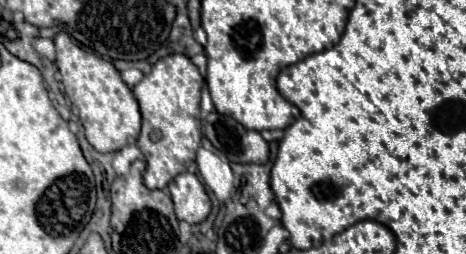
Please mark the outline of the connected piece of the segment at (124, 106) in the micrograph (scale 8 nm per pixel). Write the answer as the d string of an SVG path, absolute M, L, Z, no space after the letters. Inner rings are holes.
M58 32L56 44L56 64L62 74L62 84L72 106L78 108L78 118L86 128L86 140L98 152L116 152L124 146L136 144L140 132L140 110L132 90L122 82L120 72L112 62L102 60L74 44L66 32Z

